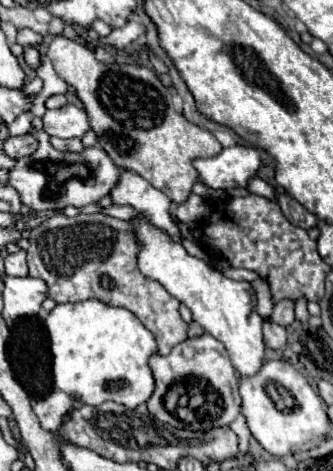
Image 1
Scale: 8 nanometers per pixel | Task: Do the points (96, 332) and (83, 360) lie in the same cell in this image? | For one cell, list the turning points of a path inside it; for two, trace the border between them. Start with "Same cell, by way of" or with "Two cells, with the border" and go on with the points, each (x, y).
Same cell, by way of (83, 347)

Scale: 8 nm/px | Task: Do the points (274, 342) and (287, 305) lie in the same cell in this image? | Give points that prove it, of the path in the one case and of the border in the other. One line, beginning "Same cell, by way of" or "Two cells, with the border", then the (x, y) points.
Two cells, with the border (269, 318), (270, 320), (272, 320), (272, 322), (277, 322), (278, 324), (287, 327)

